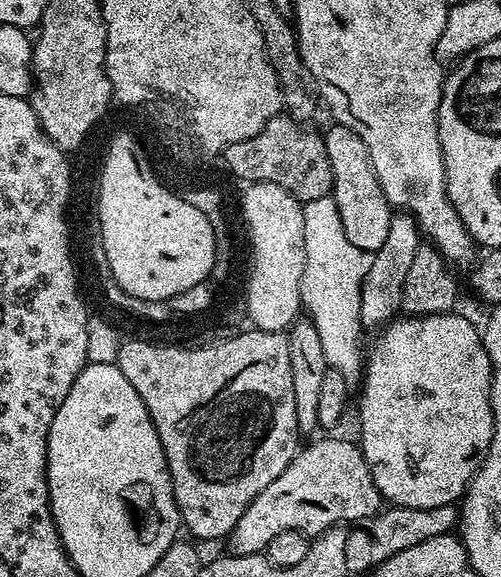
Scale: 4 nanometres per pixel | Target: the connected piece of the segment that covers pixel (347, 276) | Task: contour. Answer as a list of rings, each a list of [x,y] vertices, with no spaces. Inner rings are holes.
[[[333,194],[316,197],[316,201],[302,204],[304,213],[304,273],[300,277],[300,297],[302,311],[308,316],[308,322],[315,327],[320,337],[321,348],[327,359],[327,367],[335,368],[343,374],[346,384],[355,390],[361,382],[364,351],[358,348],[358,330],[364,327],[360,313],[360,293],[364,285],[364,277],[368,273],[368,265],[374,260],[371,252],[356,249],[352,241],[344,234],[344,225],[340,222],[340,209],[336,209]]]

